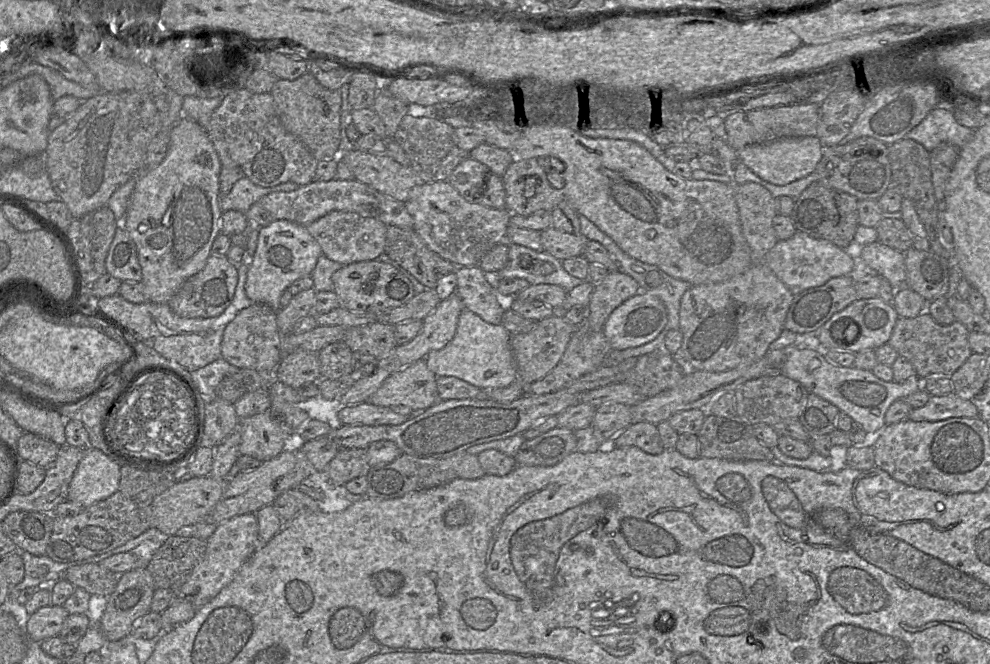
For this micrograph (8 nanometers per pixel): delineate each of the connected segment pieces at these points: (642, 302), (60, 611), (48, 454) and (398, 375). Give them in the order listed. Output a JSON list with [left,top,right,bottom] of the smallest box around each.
[[603,294,668,350],[26,605,69,643],[15,432,59,468],[368,359,439,413]]

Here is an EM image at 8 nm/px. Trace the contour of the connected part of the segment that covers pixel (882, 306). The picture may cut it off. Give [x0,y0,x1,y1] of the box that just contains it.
[815,296,899,354]

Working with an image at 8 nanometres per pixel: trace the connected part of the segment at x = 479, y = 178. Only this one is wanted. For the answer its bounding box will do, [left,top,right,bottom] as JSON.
[448,158,489,202]

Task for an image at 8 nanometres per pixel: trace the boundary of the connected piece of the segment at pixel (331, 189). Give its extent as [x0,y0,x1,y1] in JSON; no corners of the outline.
[259,180,413,229]

